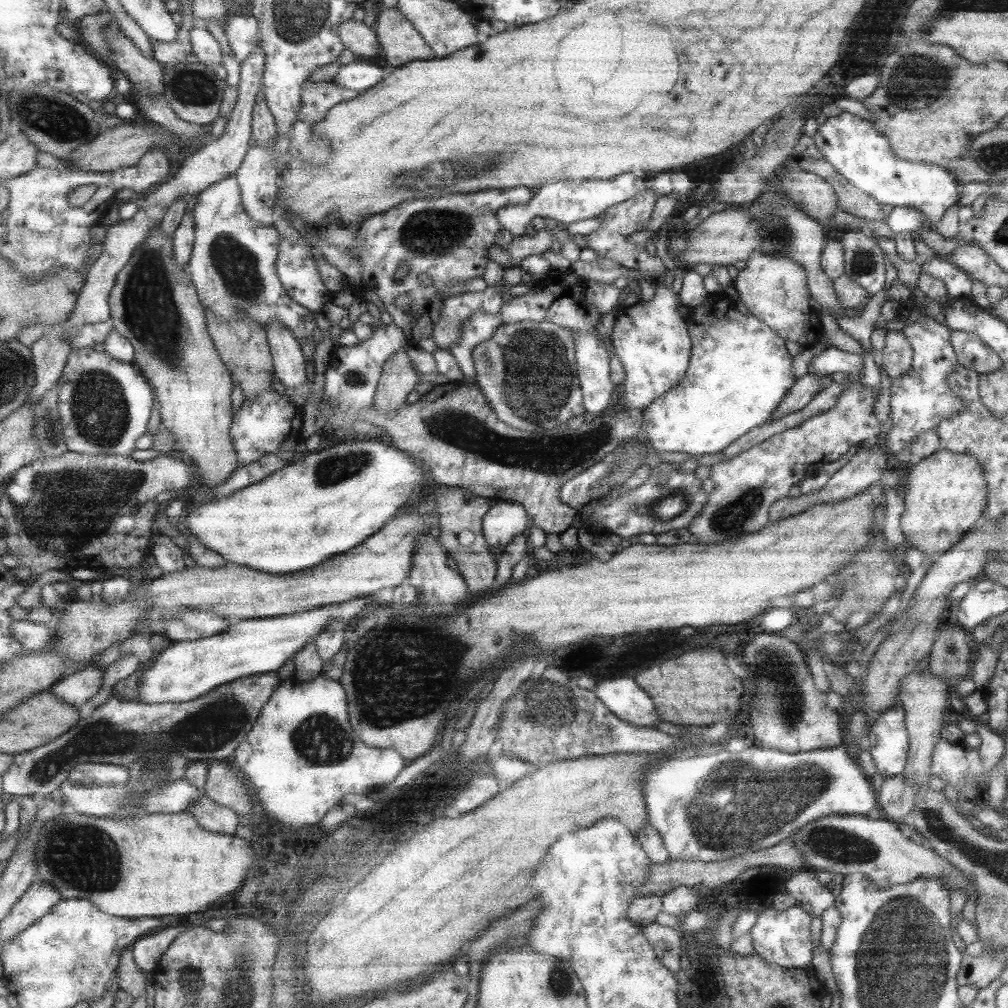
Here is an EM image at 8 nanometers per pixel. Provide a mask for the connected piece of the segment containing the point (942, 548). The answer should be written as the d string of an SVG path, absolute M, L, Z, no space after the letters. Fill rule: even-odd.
M940 448L932 456L911 465L909 473L906 486L904 486L905 510L900 516L900 530L904 534L904 542L908 544L908 548L917 548L924 557L935 558L946 552L950 546L954 546L968 528L974 528L972 524L978 518L984 518L982 512L986 510L986 503L988 503L988 488L985 482L984 468L970 454L958 454Z

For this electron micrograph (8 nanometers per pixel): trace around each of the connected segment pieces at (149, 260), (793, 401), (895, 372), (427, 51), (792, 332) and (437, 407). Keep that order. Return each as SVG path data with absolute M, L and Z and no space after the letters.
M161 227L136 249L130 263L122 270L112 292L111 303L113 327L134 344L137 351L134 364L155 386L162 427L174 434L178 450L193 459L191 464L198 469L198 478L202 479L204 486L224 484L240 468L239 450L236 449L235 438L232 438L232 426L235 425L232 405L234 375L216 347L207 306L202 302L199 289L187 268L178 263L173 238L169 238Z
M804 371L804 376L797 379L790 391L782 397L780 405L772 411L767 422L772 422L772 420L782 418L784 414L790 414L790 412L804 408L818 393L823 392L824 387L828 384L830 384L828 375L807 374Z
M888 330L886 334L886 346L882 349L882 368L884 372L888 374L890 380L902 376L910 368L911 363L913 362L913 348L910 347L908 340L901 334L899 330L892 331Z
M398 8L380 9L379 12L380 18L375 27L390 65L399 69L414 61L438 58L434 48L407 14Z
M757 252L754 258L743 263L732 284L752 316L770 326L784 341L812 346L823 336L819 311L812 303L805 271L784 254Z
M447 382L434 386L415 403L407 402L404 408L392 410L390 414L380 414L375 405L370 406L360 414L358 420L380 426L386 435L392 438L396 447L406 450L424 466L425 470L432 472L434 480L440 486L461 487L497 502L516 501L531 515L534 526L542 528L547 533L560 534L572 525L577 512L564 502L560 502L560 488L574 481L578 473L600 462L606 454L616 450L616 447L636 437L642 425L643 410L625 408L618 413L604 413L594 417L592 422L582 423L576 429L570 429L567 423L563 423L548 430L518 430L516 427L508 426L498 417L479 388L461 382Z

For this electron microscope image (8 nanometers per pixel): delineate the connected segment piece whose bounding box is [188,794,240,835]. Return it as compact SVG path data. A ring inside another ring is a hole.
M207 794L200 801L196 801L196 805L192 805L192 809L188 809L188 812L198 819L199 824L206 827L207 830L226 835L236 835L238 832L240 818L238 818L236 810L222 806Z

